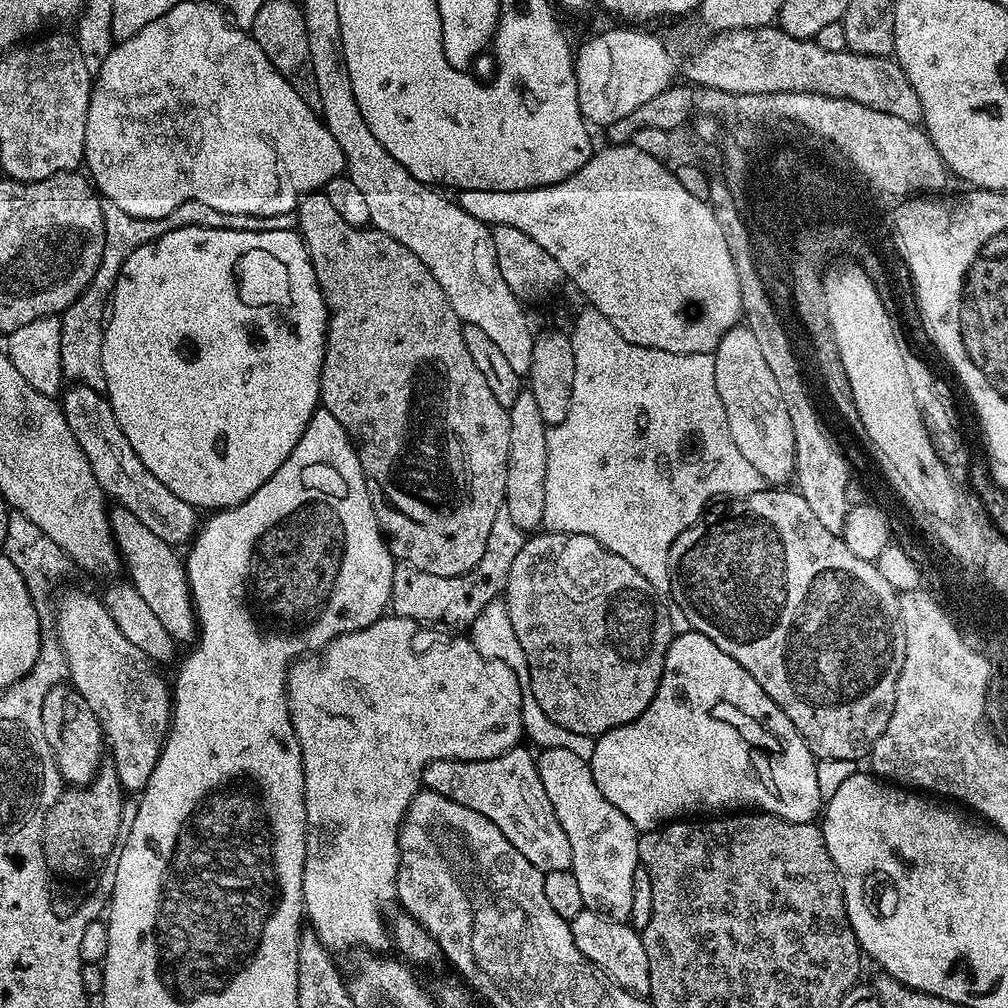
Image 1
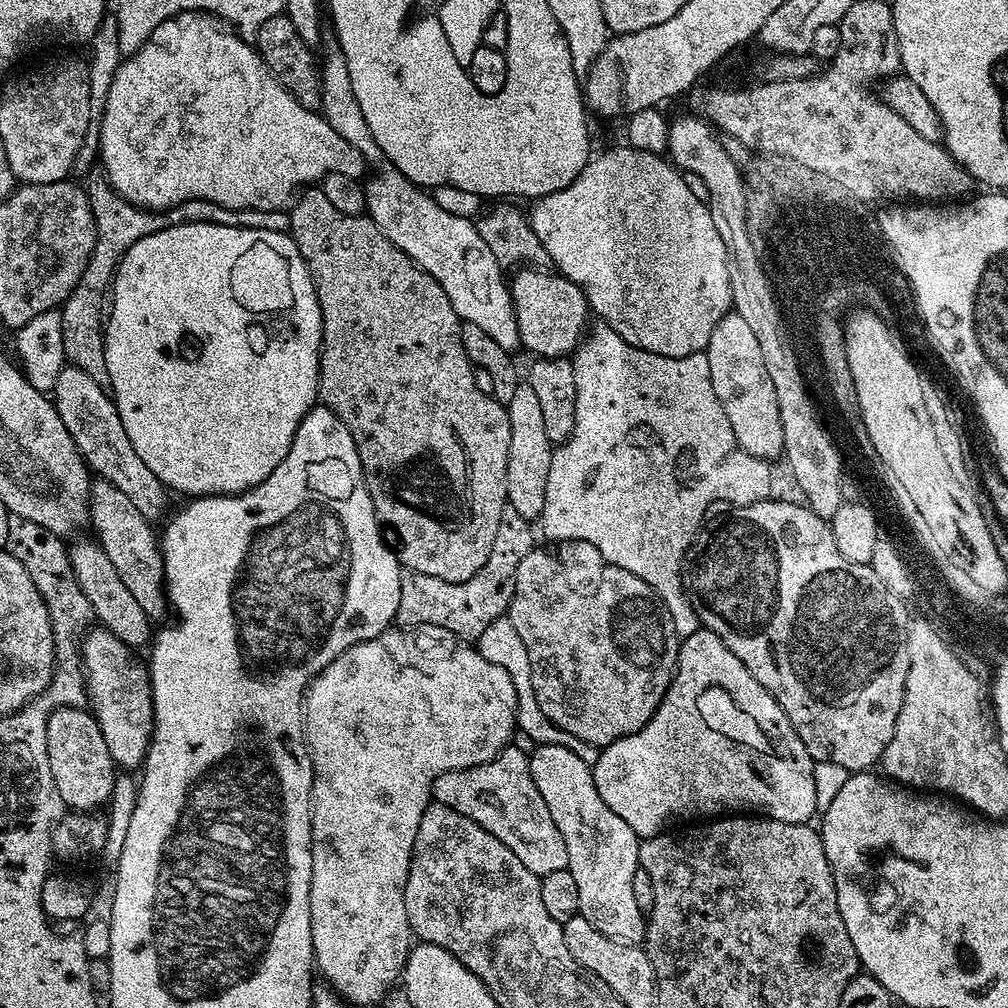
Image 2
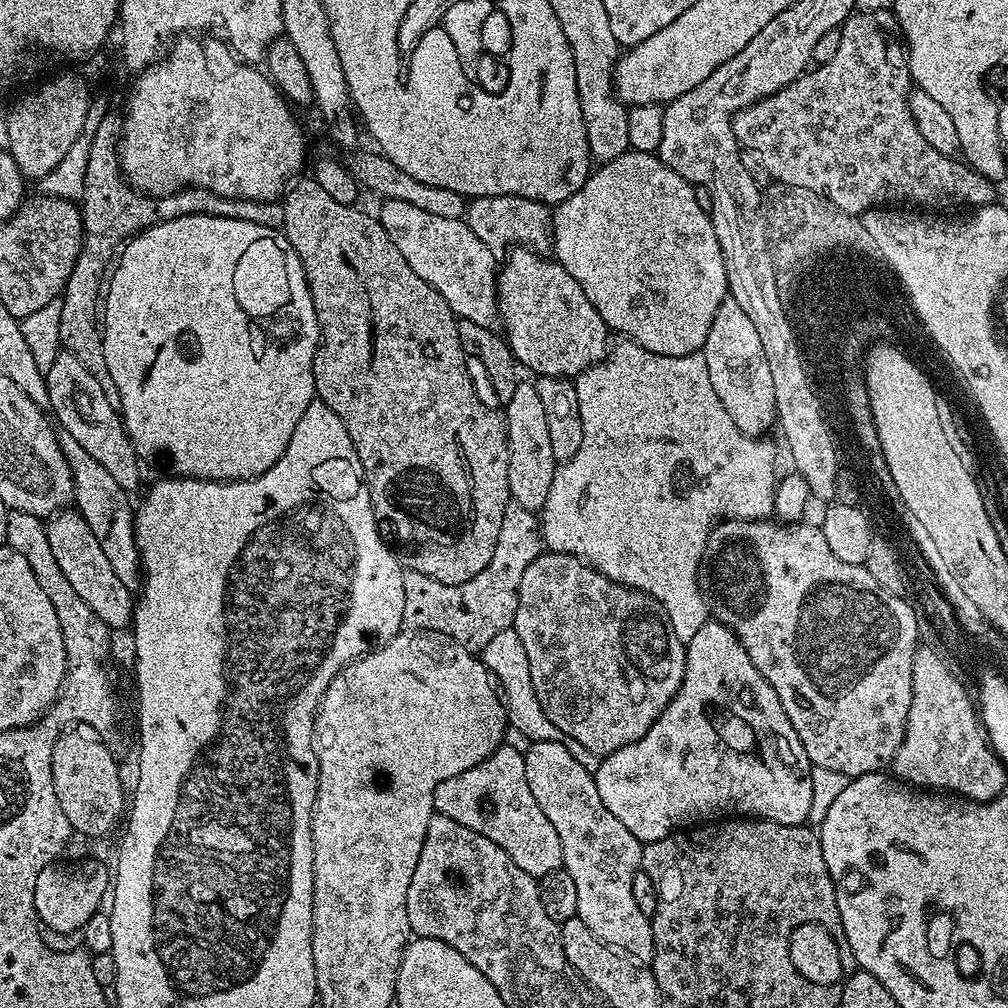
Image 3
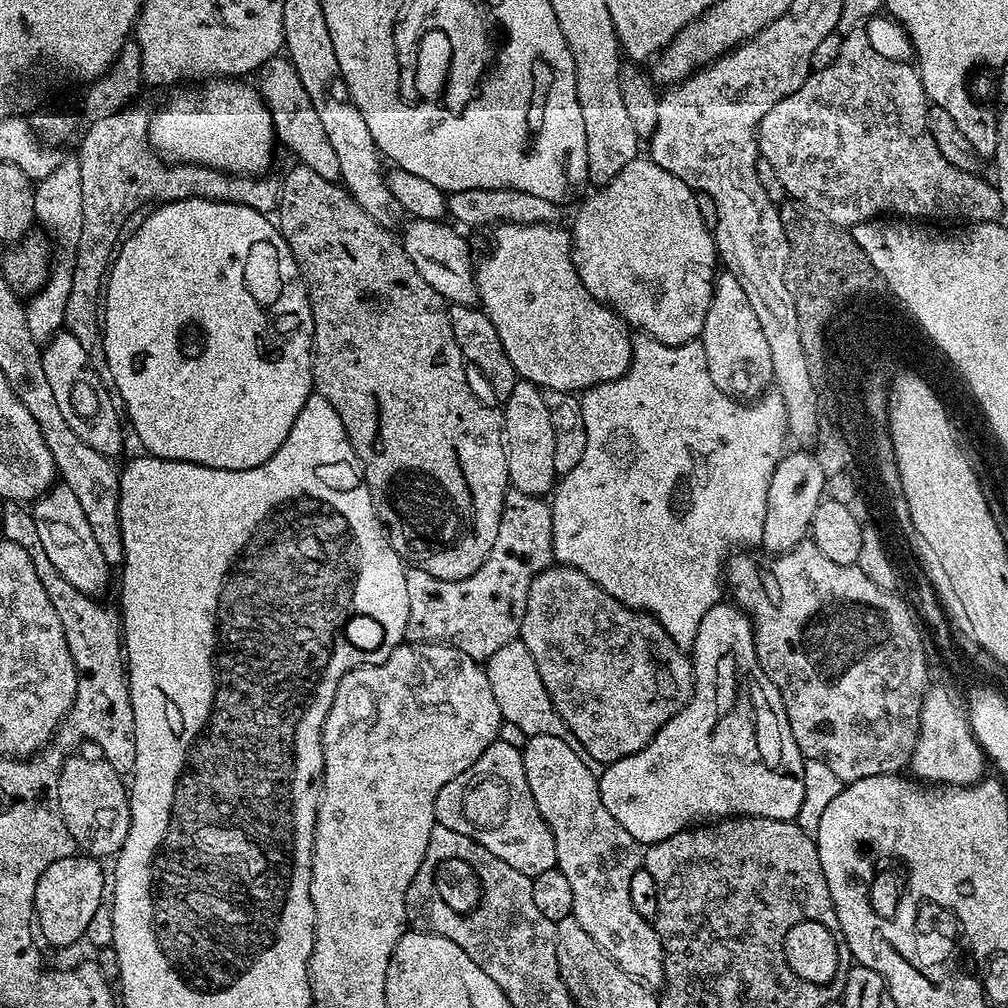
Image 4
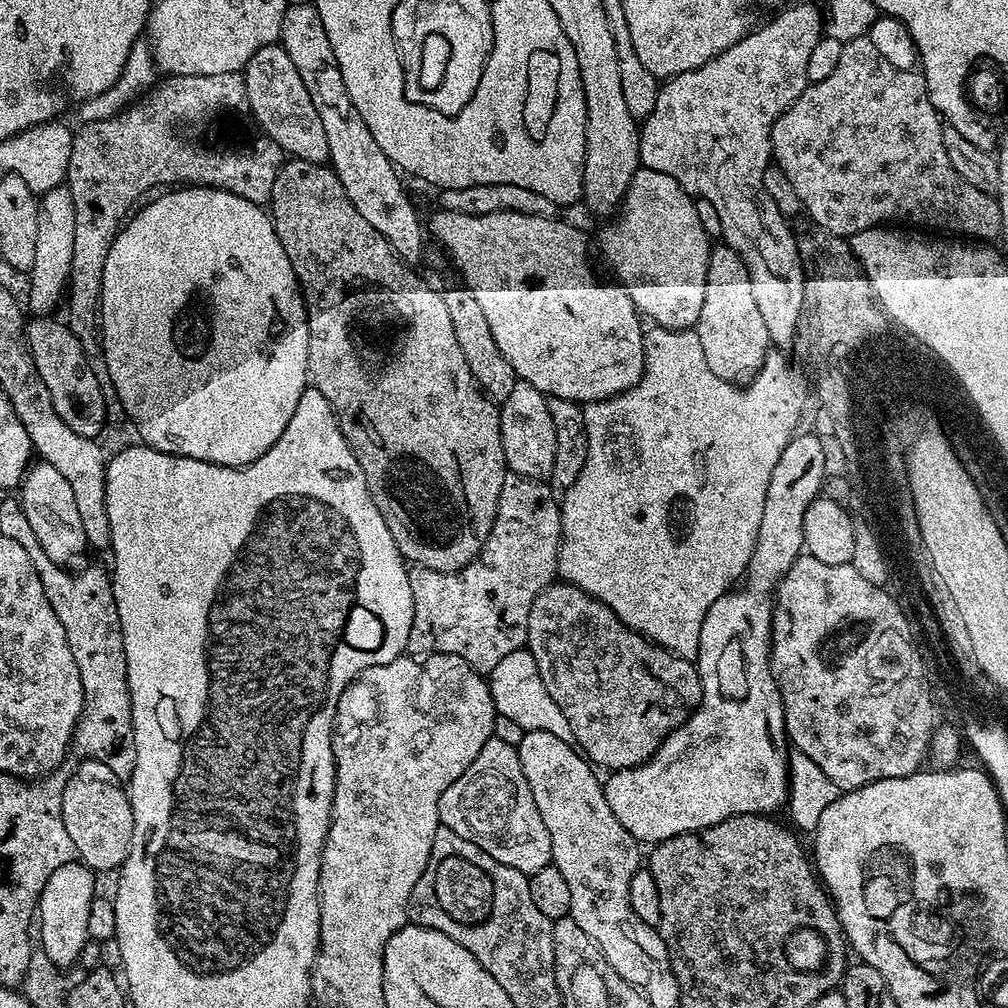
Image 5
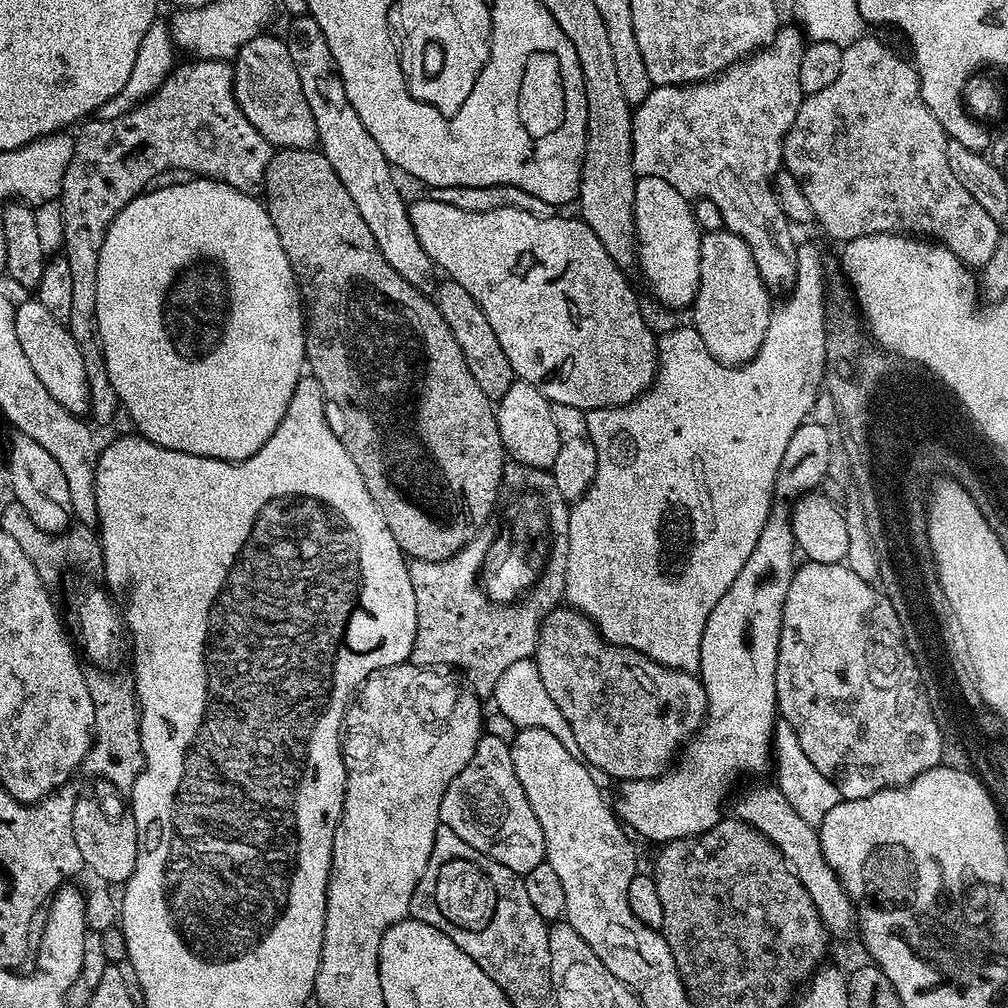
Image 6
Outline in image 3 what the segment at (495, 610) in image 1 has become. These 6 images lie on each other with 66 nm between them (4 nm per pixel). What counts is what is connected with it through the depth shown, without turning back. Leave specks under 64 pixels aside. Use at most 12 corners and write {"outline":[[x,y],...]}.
{"outline":[[516,629],[494,634],[482,659],[500,686],[509,725],[525,741],[564,744],[588,772],[601,757],[562,734],[536,696]]}

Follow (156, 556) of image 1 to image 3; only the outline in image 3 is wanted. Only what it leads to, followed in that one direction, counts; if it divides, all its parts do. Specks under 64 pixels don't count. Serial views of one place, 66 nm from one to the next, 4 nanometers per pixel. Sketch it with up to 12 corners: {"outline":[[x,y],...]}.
{"outline":[[61,431],[75,511],[122,586],[139,589],[134,504]]}

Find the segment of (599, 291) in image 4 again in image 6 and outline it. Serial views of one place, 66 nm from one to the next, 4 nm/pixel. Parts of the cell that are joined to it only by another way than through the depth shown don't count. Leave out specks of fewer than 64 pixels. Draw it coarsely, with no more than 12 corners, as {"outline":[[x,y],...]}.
{"outline":[[657,176],[634,190],[638,269],[668,308],[700,281],[702,227]]}

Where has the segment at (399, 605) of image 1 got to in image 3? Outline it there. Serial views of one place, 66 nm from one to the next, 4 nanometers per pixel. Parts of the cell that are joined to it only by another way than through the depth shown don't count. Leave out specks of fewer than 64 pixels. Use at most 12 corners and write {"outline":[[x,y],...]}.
{"outline":[[509,502],[470,582],[402,578],[404,628],[482,650],[512,627],[537,513]]}

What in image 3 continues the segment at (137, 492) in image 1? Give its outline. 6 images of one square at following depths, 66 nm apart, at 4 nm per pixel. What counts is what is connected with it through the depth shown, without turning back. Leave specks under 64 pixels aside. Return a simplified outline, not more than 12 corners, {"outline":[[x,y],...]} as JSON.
{"outline":[[61,350],[47,407],[129,494],[141,465],[98,378]]}

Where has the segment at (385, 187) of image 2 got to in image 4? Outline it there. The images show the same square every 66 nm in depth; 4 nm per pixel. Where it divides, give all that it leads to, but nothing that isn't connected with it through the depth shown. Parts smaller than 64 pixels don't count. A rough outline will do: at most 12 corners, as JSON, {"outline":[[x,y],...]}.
{"outline":[[409,219],[402,243],[445,301],[475,305],[474,256],[444,220]]}

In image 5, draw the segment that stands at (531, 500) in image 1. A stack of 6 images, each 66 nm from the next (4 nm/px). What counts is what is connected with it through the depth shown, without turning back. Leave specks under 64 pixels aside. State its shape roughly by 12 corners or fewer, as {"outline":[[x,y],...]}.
{"outline":[[517,379],[500,409],[508,472],[554,470],[548,397]]}

